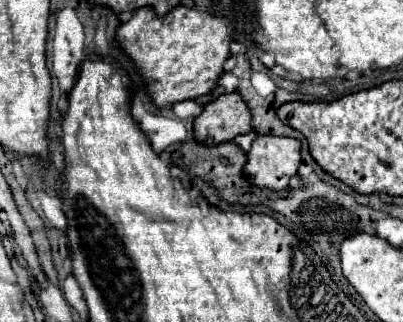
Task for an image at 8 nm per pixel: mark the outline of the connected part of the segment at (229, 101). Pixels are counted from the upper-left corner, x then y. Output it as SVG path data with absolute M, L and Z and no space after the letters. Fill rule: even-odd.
M223 93L195 119L193 135L199 143L219 145L251 131L251 113L239 93Z

